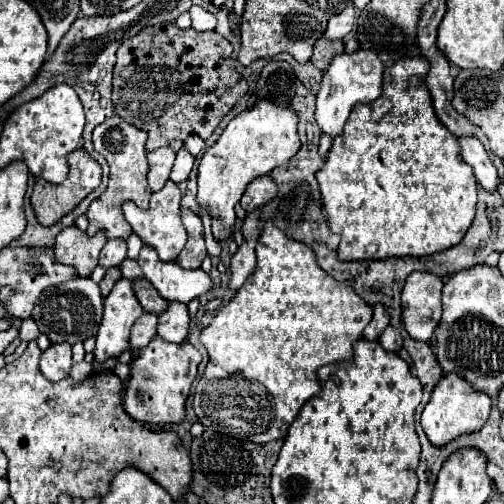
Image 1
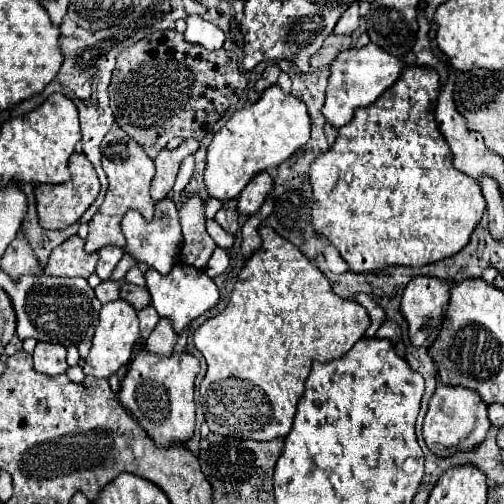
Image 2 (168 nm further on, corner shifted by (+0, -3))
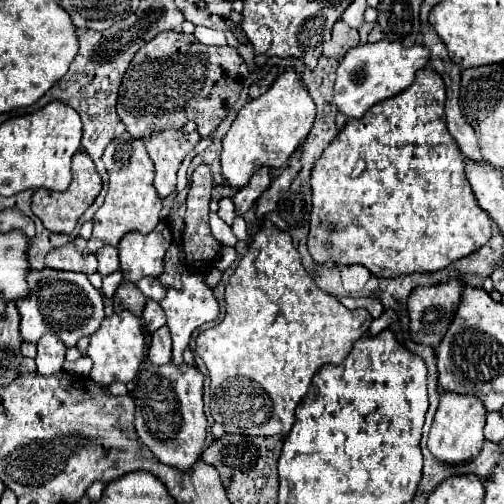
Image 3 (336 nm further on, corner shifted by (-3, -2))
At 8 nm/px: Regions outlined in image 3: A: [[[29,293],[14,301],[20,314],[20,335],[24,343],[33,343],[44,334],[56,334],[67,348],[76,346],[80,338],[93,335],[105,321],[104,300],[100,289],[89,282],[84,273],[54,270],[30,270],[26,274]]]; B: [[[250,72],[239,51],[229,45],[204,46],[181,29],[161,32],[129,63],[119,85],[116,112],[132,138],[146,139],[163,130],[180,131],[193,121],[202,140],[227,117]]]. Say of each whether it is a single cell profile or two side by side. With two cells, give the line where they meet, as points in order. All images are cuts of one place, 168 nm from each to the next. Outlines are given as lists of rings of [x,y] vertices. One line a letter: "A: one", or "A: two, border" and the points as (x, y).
A: one
B: one

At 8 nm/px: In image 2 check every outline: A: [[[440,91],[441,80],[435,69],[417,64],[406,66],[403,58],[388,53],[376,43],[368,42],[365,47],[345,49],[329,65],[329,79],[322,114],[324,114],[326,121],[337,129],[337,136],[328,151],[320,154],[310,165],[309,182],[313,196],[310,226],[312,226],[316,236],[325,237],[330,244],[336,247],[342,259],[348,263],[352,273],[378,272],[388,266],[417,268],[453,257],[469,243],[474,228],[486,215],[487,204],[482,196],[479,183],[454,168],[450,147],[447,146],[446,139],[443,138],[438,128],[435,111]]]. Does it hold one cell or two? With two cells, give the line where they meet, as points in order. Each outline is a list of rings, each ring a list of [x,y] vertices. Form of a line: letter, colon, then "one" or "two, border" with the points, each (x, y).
A: two, border (406, 66), (395, 82), (372, 102), (364, 107), (359, 107), (347, 123), (337, 130)

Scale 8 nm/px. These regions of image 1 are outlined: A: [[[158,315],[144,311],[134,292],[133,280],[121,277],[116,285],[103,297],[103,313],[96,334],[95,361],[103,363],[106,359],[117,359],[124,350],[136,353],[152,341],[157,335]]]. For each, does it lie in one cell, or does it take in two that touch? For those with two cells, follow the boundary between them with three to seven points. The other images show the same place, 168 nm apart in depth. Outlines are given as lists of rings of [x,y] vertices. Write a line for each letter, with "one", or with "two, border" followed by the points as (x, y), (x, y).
A: two, border (144, 311), (130, 328), (128, 336), (129, 348)

